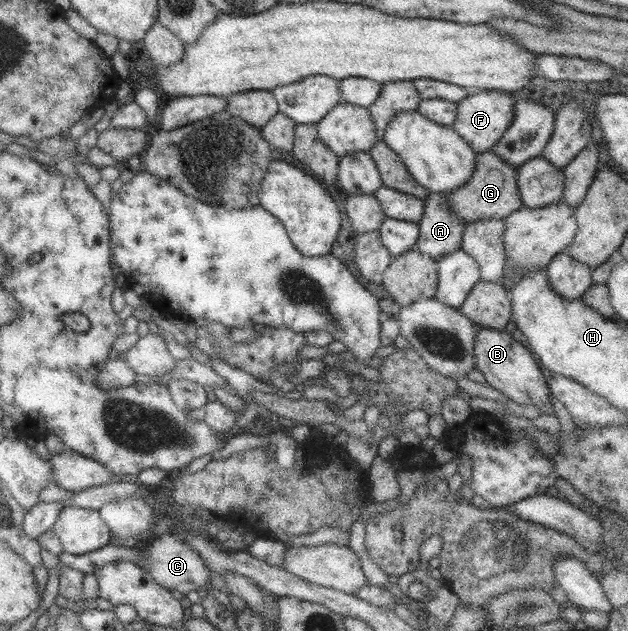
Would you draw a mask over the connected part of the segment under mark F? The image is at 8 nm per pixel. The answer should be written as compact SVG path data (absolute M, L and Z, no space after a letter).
M483 90L475 96L467 96L457 104L458 114L452 130L455 130L476 153L491 151L501 136L509 129L514 118L515 98L509 92Z

